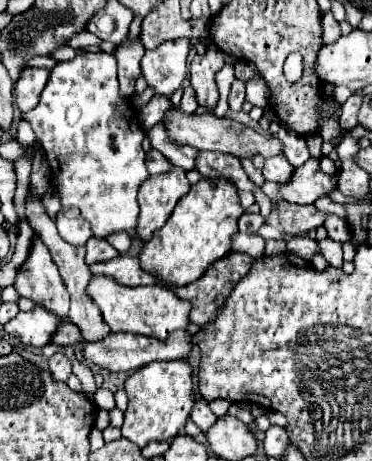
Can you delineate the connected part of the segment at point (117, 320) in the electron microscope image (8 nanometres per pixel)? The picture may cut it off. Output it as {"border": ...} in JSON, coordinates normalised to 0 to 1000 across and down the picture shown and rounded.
{"border":[[[250,601],[234,636],[266,662],[272,683],[298,718],[368,722],[417,735],[449,735],[465,718],[497,714],[508,701],[513,657],[481,649],[454,623],[438,618],[390,618],[390,623],[336,623],[288,601]]]}

